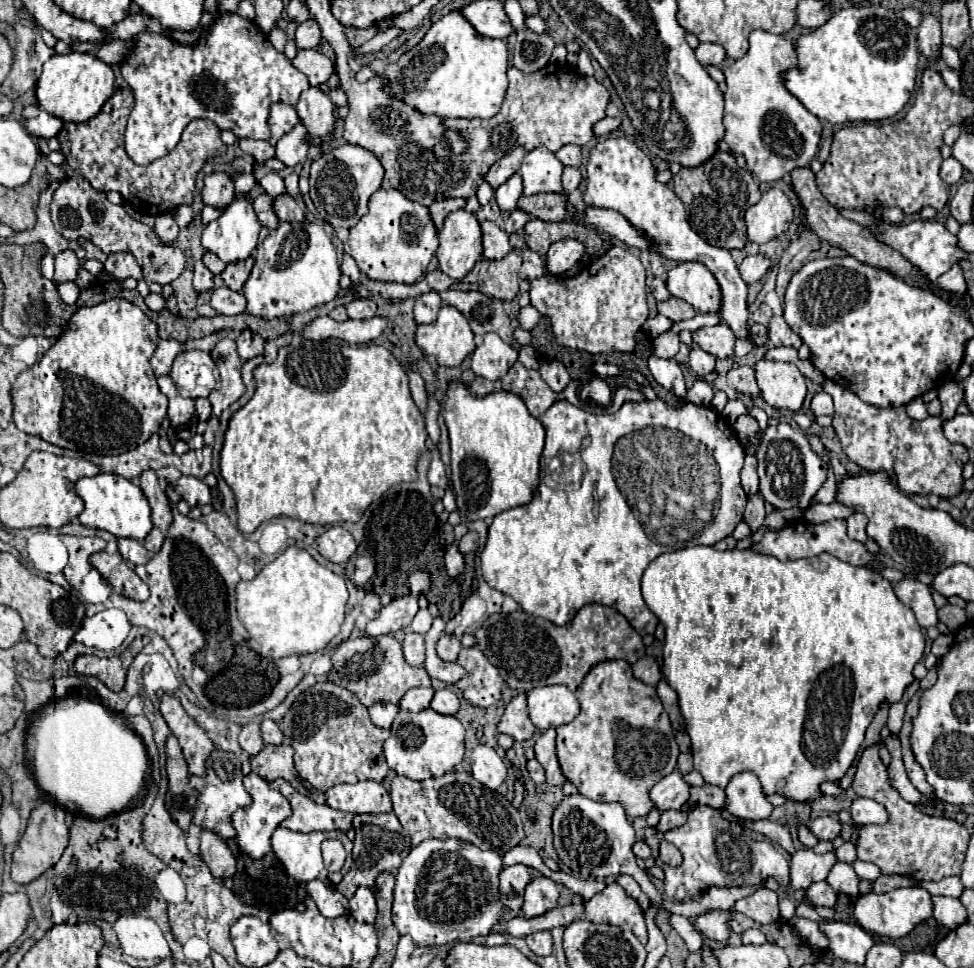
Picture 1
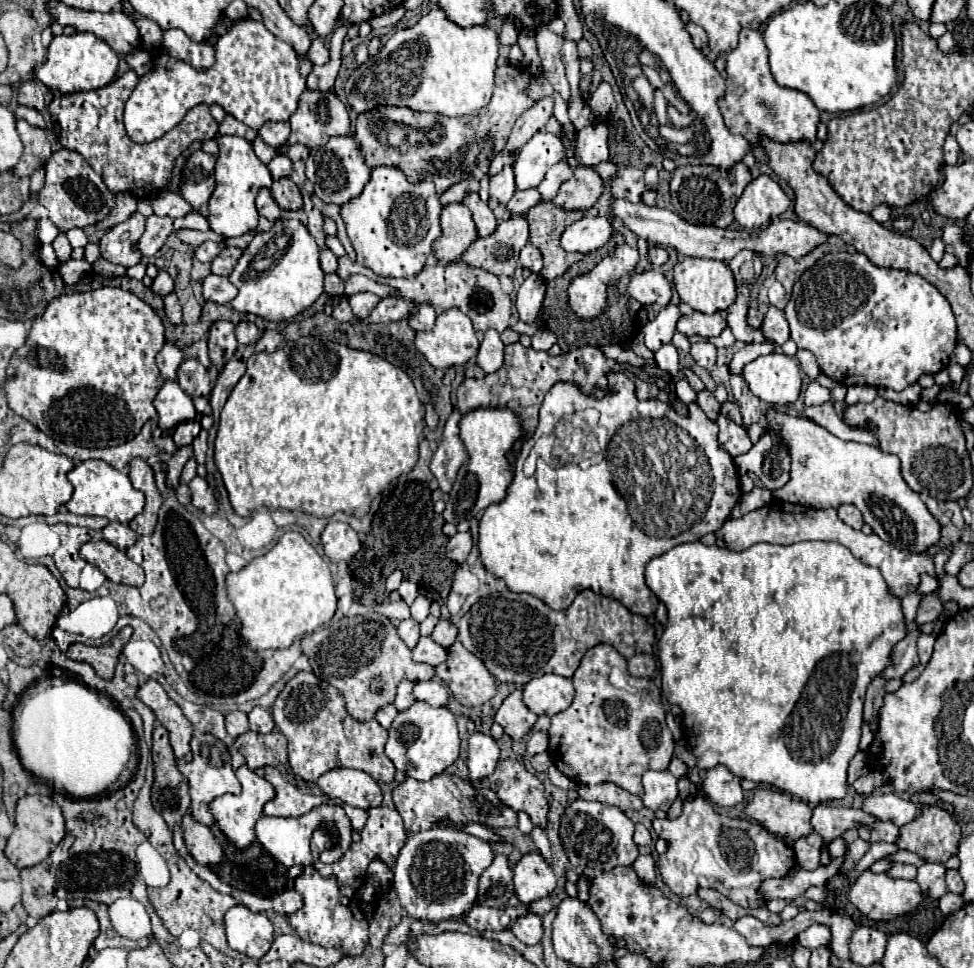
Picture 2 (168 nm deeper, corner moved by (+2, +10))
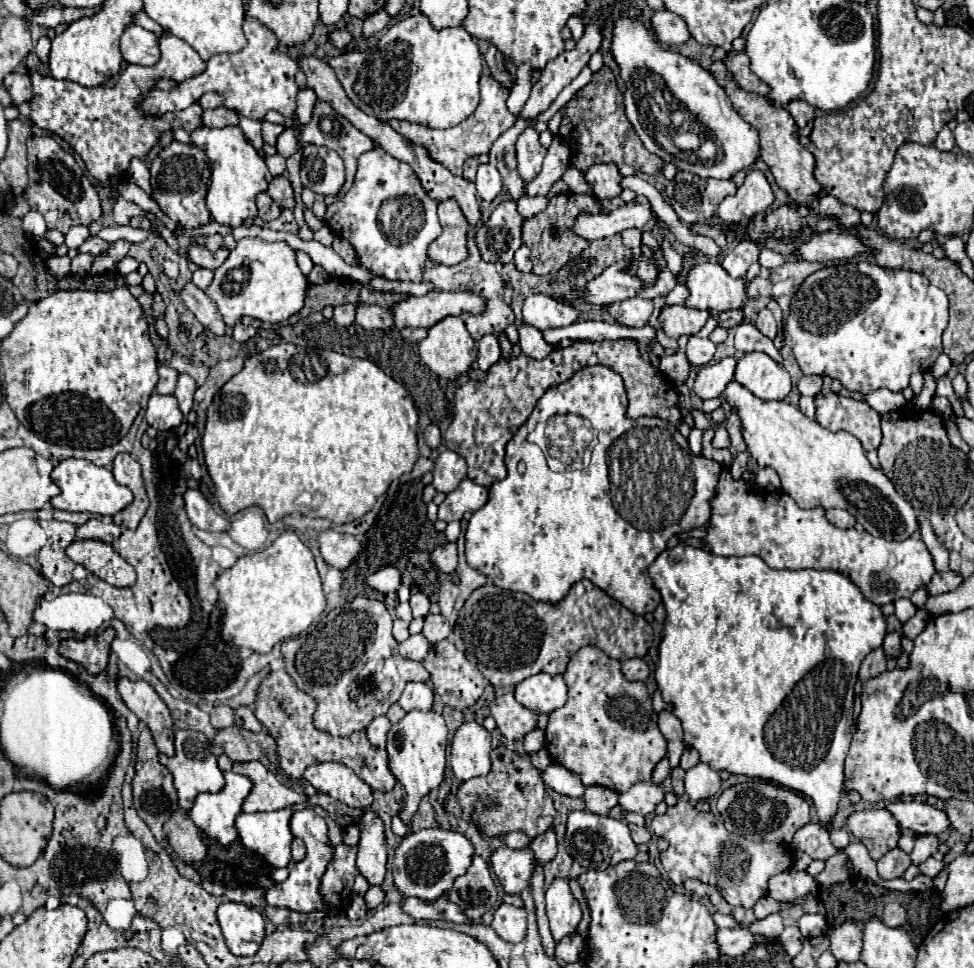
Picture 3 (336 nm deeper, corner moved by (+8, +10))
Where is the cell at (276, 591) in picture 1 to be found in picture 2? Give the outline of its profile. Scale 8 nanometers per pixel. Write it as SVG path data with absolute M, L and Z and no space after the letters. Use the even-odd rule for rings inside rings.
M286 531L262 557L226 577L228 597L240 619L240 635L252 649L284 649L328 623L338 607L332 573L316 549L298 533Z

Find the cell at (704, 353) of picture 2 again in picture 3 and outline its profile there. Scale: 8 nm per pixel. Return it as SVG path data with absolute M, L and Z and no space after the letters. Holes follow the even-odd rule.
M692 335L688 339L686 357L688 357L688 361L690 361L692 367L708 365L712 361L712 357L714 357L714 351L716 351L716 345L710 339L700 339L696 335Z

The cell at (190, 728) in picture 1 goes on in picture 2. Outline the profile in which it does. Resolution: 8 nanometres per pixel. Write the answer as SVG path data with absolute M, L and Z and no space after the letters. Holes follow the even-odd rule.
M150 679L138 689L138 697L154 711L156 719L168 729L170 733L170 745L178 759L192 761L190 753L190 739L194 735L192 723L182 715L182 709L166 695L164 687Z

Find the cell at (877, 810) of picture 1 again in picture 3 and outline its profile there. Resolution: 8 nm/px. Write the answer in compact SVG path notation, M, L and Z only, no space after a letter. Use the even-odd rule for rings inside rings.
M892 801L888 803L886 809L900 821L900 827L908 827L918 835L926 835L926 833L940 835L946 829L950 829L948 815L928 803Z

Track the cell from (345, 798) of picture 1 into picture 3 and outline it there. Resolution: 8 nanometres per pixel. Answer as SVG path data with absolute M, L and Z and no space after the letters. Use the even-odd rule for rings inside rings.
M318 763L304 771L304 779L318 791L342 801L350 807L366 809L372 803L372 789L342 763Z

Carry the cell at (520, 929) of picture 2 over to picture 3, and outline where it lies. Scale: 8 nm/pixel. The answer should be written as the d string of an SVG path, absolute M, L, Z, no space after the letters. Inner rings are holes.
M502 903L496 909L490 927L498 933L500 939L508 943L520 943L524 941L524 933L526 933L526 913L524 909Z

